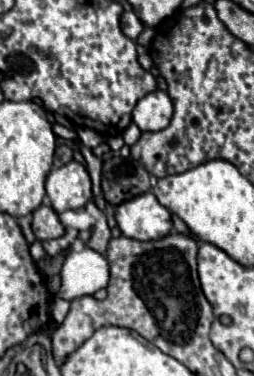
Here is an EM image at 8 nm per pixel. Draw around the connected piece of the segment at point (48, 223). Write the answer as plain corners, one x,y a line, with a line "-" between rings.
40,206
32,214
32,232
42,242
50,238
60,238
64,234
64,226
60,224
58,214
50,206

